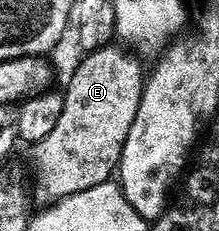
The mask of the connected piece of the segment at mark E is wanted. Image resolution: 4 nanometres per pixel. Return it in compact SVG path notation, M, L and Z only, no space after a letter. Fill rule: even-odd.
M109 44L89 51L85 57L64 89L56 128L29 147L30 162L34 165L32 194L42 204L53 204L76 192L84 192L84 188L111 181L124 140L128 140L128 128L132 128L136 108L140 108L144 70L142 74L139 59L129 49Z

